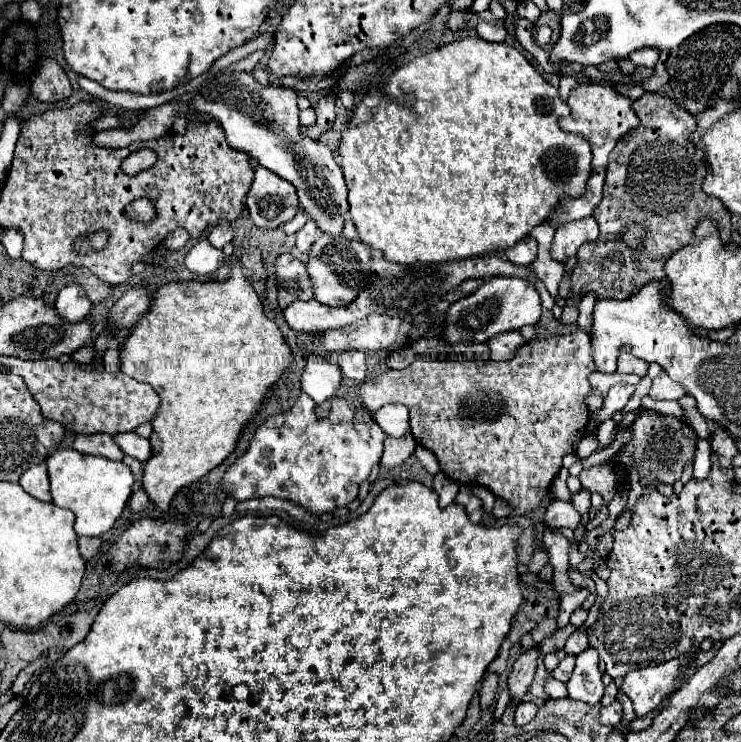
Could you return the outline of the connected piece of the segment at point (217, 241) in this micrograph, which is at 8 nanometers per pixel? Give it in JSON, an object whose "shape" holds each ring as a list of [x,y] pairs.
{"shape":[[[222,222],[222,224],[218,224],[218,226],[214,226],[210,232],[208,232],[208,242],[212,244],[212,246],[216,246],[216,248],[222,248],[226,242],[230,242],[232,238],[234,238],[234,232],[232,232],[232,228],[230,228],[230,224],[226,224],[226,222]]]}

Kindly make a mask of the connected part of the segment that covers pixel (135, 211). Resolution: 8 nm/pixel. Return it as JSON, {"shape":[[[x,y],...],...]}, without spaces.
{"shape":[[[138,198],[132,204],[128,204],[126,216],[128,216],[128,220],[138,222],[138,224],[150,224],[152,220],[156,220],[156,208],[154,208],[152,200]]]}

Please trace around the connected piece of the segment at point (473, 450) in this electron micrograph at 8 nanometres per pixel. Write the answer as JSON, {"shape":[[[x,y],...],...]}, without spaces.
{"shape":[[[576,330],[570,334],[562,334],[562,336],[552,336],[550,340],[542,340],[536,338],[532,342],[526,342],[518,348],[516,356],[506,360],[506,362],[496,362],[496,360],[460,360],[460,362],[452,362],[452,360],[426,360],[426,358],[416,358],[408,368],[404,370],[386,370],[376,378],[370,378],[366,382],[362,382],[358,386],[358,396],[364,400],[364,406],[370,412],[376,412],[378,408],[386,406],[386,404],[404,404],[410,410],[410,428],[412,428],[412,436],[416,438],[416,442],[420,446],[424,446],[426,450],[430,450],[436,458],[438,464],[442,468],[442,472],[446,474],[446,478],[450,478],[452,482],[458,482],[460,486],[484,486],[490,492],[494,492],[496,496],[504,498],[512,508],[512,516],[522,516],[526,512],[536,510],[536,506],[542,502],[542,498],[546,496],[546,492],[552,486],[554,476],[558,474],[558,470],[562,468],[562,458],[566,454],[576,452],[578,442],[584,438],[586,434],[586,424],[588,424],[588,406],[584,404],[584,400],[588,398],[590,392],[590,374],[598,372],[592,354],[590,354],[590,336],[584,330]]]}

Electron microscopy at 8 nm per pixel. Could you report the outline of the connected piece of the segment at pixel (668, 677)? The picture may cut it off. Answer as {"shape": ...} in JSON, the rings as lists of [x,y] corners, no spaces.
{"shape":[[[690,650],[676,660],[634,670],[624,676],[620,690],[632,700],[638,718],[646,718],[650,712],[660,708],[662,702],[684,684],[684,670],[696,654],[696,650]]]}

